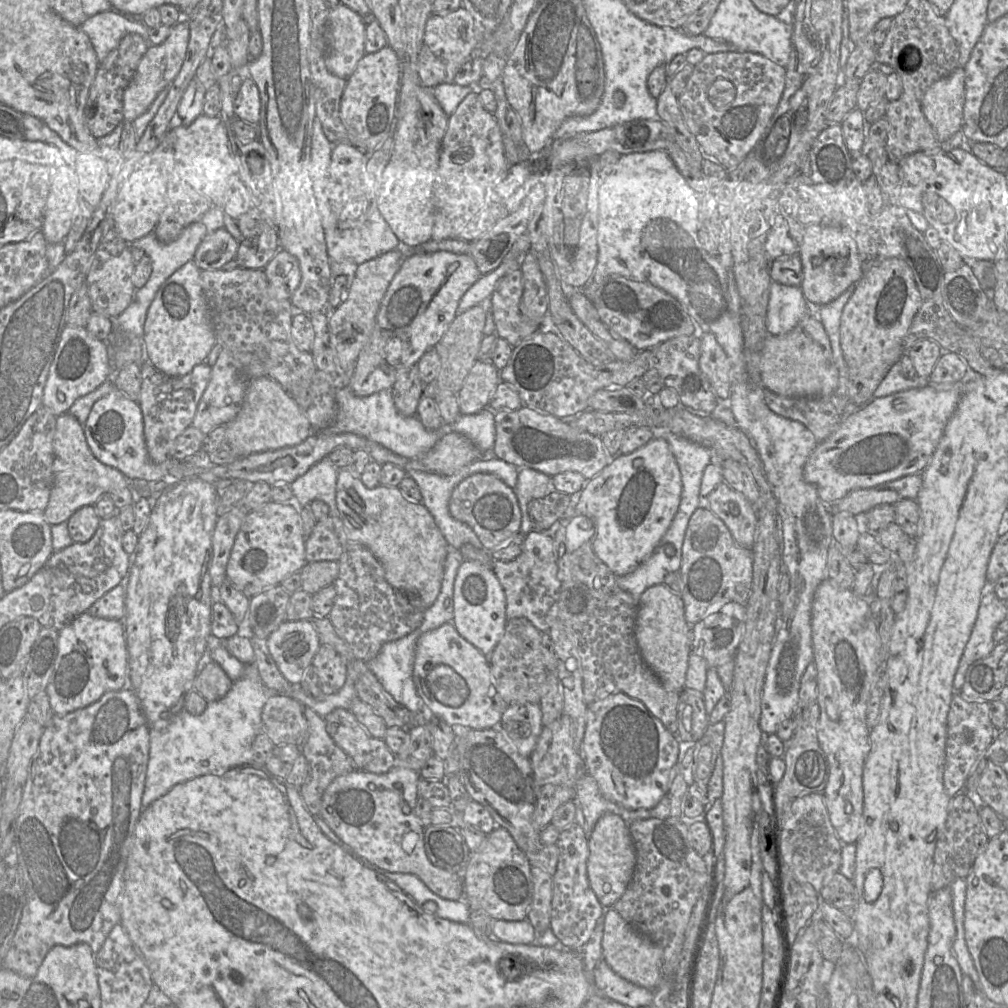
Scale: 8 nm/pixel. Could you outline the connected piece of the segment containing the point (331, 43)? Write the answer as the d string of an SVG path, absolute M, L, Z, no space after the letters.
M339 3L330 9L325 28L325 64L332 74L348 79L365 52L366 24L359 14Z

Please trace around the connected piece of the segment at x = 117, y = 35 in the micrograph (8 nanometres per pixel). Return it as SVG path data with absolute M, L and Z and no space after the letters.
M104 11L88 16L82 23L81 29L89 37L99 63L129 33L139 34L145 41L149 42L148 27L139 22L129 21L123 14L116 11Z

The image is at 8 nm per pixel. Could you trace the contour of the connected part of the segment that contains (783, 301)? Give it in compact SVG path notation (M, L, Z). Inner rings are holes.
M772 280L766 313L768 335L778 336L790 332L805 316L817 315L817 308L806 301L800 287Z

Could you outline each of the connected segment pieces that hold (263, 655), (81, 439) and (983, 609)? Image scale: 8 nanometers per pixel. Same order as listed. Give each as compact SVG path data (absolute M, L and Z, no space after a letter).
M250 635L254 654L255 665L258 669L260 677L271 693L284 693L290 689L290 684L278 669L269 649L267 640Z
M68 412L57 416L53 438L53 484L48 505L43 511L46 521L51 526L67 522L81 507L95 505L103 494L122 487L131 487L131 481L93 455L79 421Z
M995 591L981 597L975 624L954 676L955 692L962 689L969 666L992 652L995 647L993 634L1000 622L1005 619L1007 619L1007 603L1000 600Z

